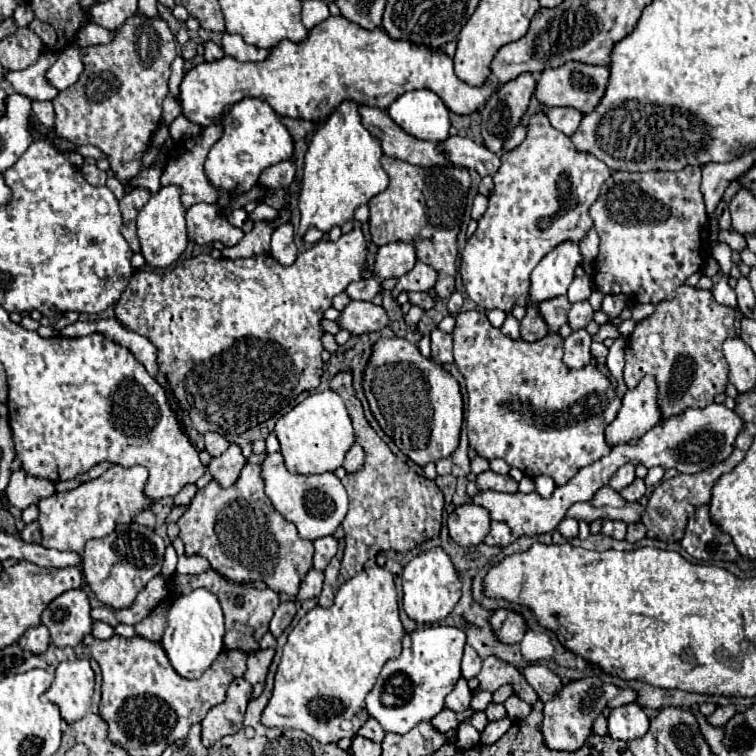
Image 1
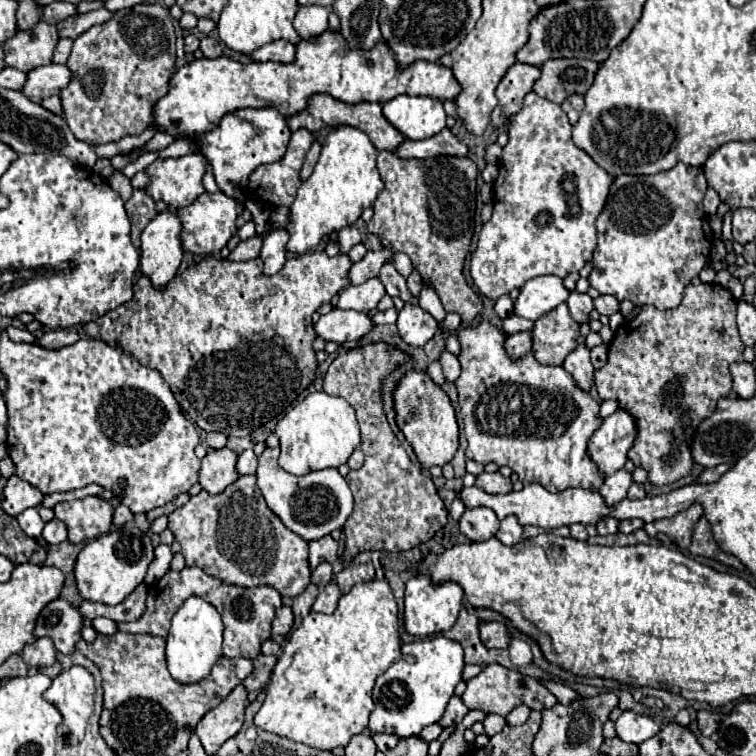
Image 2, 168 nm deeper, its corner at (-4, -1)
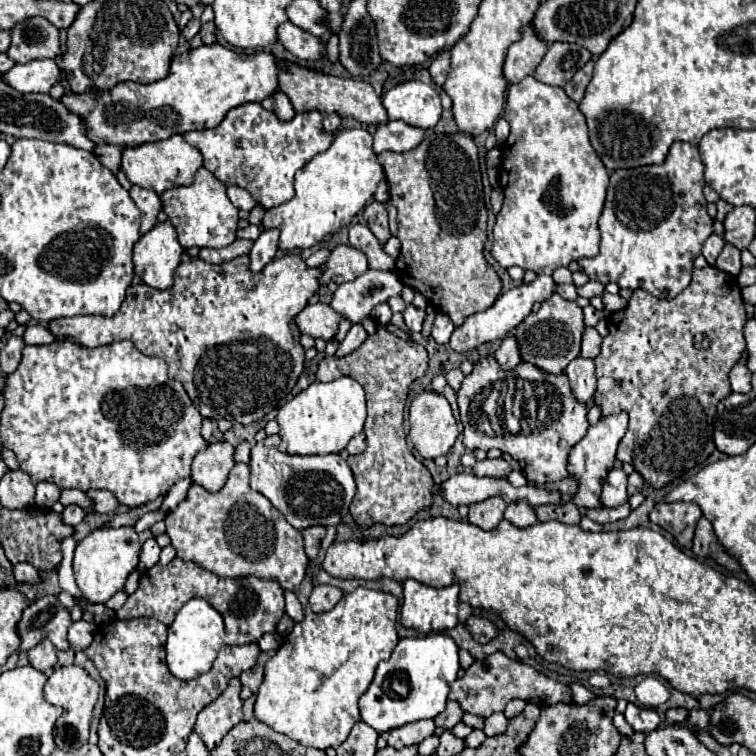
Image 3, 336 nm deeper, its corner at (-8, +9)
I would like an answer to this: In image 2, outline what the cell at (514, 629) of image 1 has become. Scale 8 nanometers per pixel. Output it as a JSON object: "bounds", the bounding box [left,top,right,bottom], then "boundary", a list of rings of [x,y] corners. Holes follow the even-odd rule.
{"bounds":[478,622,510,648],"boundary":[[[482,622],[478,630],[482,636],[482,644],[486,644],[486,648],[506,648],[510,644],[506,626],[500,622]]]}

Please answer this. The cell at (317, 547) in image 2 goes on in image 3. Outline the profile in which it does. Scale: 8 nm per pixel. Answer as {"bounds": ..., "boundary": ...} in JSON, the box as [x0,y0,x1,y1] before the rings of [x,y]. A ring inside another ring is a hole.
{"bounds":[302,526,326,560],"boundary":[[[312,526],[312,528],[306,528],[302,532],[304,536],[304,548],[306,548],[306,554],[310,560],[316,560],[318,558],[318,550],[320,550],[320,544],[322,544],[322,538],[326,536],[326,528],[324,526]]]}

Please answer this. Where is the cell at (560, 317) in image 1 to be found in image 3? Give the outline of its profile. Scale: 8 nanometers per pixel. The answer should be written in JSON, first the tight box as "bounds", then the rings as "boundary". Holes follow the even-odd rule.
{"bounds":[516,294,584,374],"boundary":[[[552,294],[538,312],[530,314],[518,328],[516,338],[520,344],[522,360],[534,362],[538,368],[560,374],[566,370],[566,366],[580,354],[580,338],[584,332],[582,322],[582,308],[576,302],[564,300],[560,294]]]}

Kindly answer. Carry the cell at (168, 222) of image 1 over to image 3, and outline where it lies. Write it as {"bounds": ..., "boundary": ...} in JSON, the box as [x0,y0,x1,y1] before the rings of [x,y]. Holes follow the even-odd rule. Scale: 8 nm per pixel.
{"bounds":[134,222,184,290],"boundary":[[[158,222],[134,246],[134,272],[144,284],[166,290],[174,284],[174,270],[180,264],[182,252],[184,248],[178,242],[172,222]]]}

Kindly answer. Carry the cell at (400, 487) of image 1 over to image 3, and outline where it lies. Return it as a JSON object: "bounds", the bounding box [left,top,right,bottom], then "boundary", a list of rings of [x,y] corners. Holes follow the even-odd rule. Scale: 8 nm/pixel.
{"bounds":[316,324,434,528],"boundary":[[[378,324],[376,332],[370,334],[360,348],[348,356],[334,358],[326,356],[318,364],[316,380],[330,382],[332,376],[350,376],[366,392],[368,418],[364,424],[364,434],[368,448],[348,458],[348,466],[354,472],[358,492],[350,506],[350,514],[360,528],[370,528],[374,524],[384,526],[404,526],[416,512],[432,504],[434,480],[428,468],[414,458],[406,444],[404,432],[404,404],[410,384],[422,376],[428,368],[428,352],[424,344],[414,340],[404,340],[386,330],[384,324]]]}

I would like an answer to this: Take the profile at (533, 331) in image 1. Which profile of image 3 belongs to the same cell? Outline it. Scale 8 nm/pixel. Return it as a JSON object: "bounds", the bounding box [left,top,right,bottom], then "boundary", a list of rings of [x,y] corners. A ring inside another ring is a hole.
{"bounds":[496,334,522,370],"boundary":[[[508,334],[500,348],[496,350],[496,358],[498,358],[498,364],[502,366],[502,370],[510,370],[514,366],[518,366],[518,362],[522,362],[522,356],[520,356],[520,348],[518,348],[518,340]]]}

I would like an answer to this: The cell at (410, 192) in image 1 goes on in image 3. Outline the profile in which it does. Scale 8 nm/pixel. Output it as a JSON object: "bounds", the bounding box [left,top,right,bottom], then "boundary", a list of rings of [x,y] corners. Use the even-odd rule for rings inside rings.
{"bounds":[378,132,502,326],"boundary":[[[464,132],[456,134],[428,134],[422,144],[410,152],[382,152],[378,154],[378,162],[384,168],[390,202],[398,210],[398,240],[402,242],[400,256],[396,260],[396,274],[404,284],[422,292],[426,300],[446,312],[456,326],[462,326],[464,320],[472,314],[488,310],[500,294],[502,282],[496,272],[484,260],[484,242],[486,242],[486,206],[482,194],[482,178],[480,178],[480,162],[478,148],[472,136]]]}

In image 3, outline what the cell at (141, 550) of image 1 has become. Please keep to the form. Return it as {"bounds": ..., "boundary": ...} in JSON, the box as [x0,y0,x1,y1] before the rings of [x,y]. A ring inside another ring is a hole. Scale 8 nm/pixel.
{"bounds":[74,526,142,604],"boundary":[[[122,526],[122,528],[96,528],[86,538],[82,538],[76,544],[74,554],[74,578],[82,594],[98,604],[110,600],[116,592],[124,590],[126,578],[136,570],[140,560],[142,542],[138,538],[138,532],[134,526]]]}

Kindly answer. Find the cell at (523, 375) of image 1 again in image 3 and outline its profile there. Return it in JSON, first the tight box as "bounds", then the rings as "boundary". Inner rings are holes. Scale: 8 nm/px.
{"bounds":[458,354,588,486],"boundary":[[[494,354],[482,356],[474,370],[464,378],[458,394],[460,418],[464,424],[464,446],[468,452],[482,448],[498,448],[508,452],[514,460],[524,460],[524,474],[532,484],[546,486],[570,476],[568,472],[568,454],[576,442],[580,442],[588,432],[588,406],[582,404],[568,382],[568,376],[548,374],[530,362],[520,362],[514,370],[502,370]]]}

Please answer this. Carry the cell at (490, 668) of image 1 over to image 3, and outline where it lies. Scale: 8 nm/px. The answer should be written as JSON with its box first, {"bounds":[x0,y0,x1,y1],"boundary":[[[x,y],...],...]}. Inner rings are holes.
{"bounds":[450,652,572,718],"boundary":[[[494,652],[486,656],[484,660],[476,660],[462,678],[454,682],[450,688],[450,700],[458,700],[464,712],[488,718],[496,710],[504,710],[506,704],[514,698],[532,702],[540,708],[550,706],[554,702],[570,702],[572,694],[566,684],[560,684],[540,672],[536,672],[532,666],[522,664],[520,660],[512,660],[502,652]]]}

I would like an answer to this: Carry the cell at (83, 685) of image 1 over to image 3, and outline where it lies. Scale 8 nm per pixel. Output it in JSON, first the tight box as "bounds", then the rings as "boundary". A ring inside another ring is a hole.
{"bounds":[44,666,98,750],"boundary":[[[64,666],[64,668],[54,668],[50,674],[46,686],[44,686],[44,696],[50,704],[58,704],[64,708],[64,714],[56,720],[56,744],[62,750],[76,750],[82,744],[88,742],[88,728],[92,720],[92,710],[98,700],[98,682],[90,678],[90,674],[82,666]]]}

